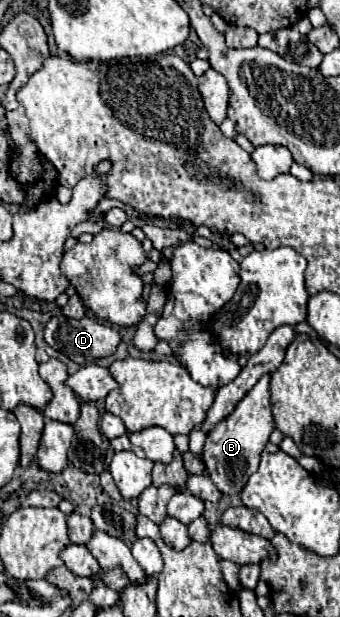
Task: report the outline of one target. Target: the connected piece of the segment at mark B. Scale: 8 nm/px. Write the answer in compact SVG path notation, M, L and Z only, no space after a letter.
M264 375L236 405L236 409L226 419L216 423L216 427L206 435L206 443L202 451L206 471L224 495L236 495L244 489L244 483L248 483L250 475L260 465L260 453L266 447L270 433L276 429L272 419L268 381L270 381L270 375Z

